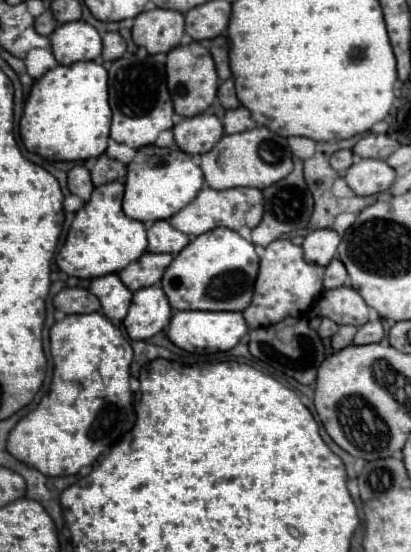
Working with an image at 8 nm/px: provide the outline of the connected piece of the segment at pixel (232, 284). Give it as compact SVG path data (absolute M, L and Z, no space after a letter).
M214 228L200 234L174 258L162 278L162 290L176 310L244 310L252 302L258 262L252 242L234 230Z

